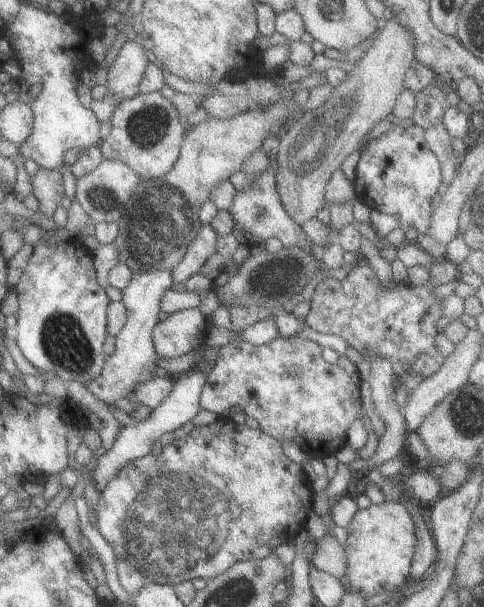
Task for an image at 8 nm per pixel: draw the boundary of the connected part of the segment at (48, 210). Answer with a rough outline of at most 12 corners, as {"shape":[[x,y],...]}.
{"shape":[[58,168],[30,177],[37,211],[51,218],[64,195]]}

